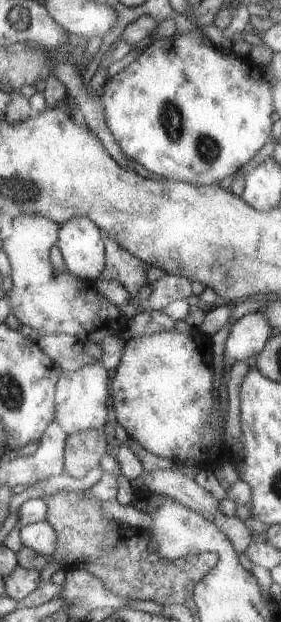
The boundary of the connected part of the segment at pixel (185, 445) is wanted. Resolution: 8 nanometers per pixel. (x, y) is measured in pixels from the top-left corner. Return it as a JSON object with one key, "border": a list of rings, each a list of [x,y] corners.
{"border":[[[174,328],[171,330],[162,330],[161,332],[154,332],[153,334],[148,334],[140,337],[133,337],[130,339],[125,339],[123,344],[123,351],[121,352],[121,358],[115,366],[115,374],[110,377],[109,380],[109,402],[113,406],[115,413],[115,419],[119,426],[122,426],[127,434],[128,438],[135,440],[139,446],[143,446],[143,450],[150,452],[158,457],[163,457],[166,459],[171,459],[174,462],[181,462],[185,466],[205,466],[211,464],[211,460],[207,458],[207,450],[209,448],[220,448],[223,453],[227,454],[227,450],[221,440],[222,431],[225,425],[225,416],[219,408],[219,403],[217,403],[217,396],[215,396],[215,390],[213,390],[213,368],[214,364],[212,362],[212,343],[210,338],[202,335],[196,330],[194,333],[187,334],[185,331],[176,331]]]}

